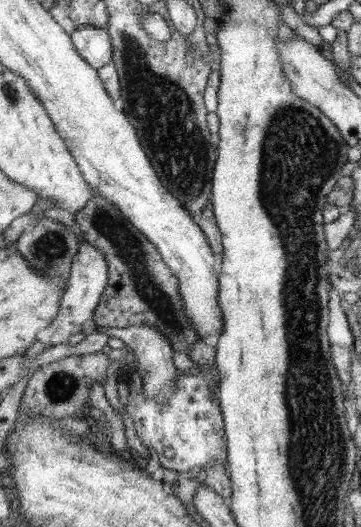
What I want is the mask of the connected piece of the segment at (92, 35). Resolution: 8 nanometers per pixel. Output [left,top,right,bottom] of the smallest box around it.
[70,27,113,69]

